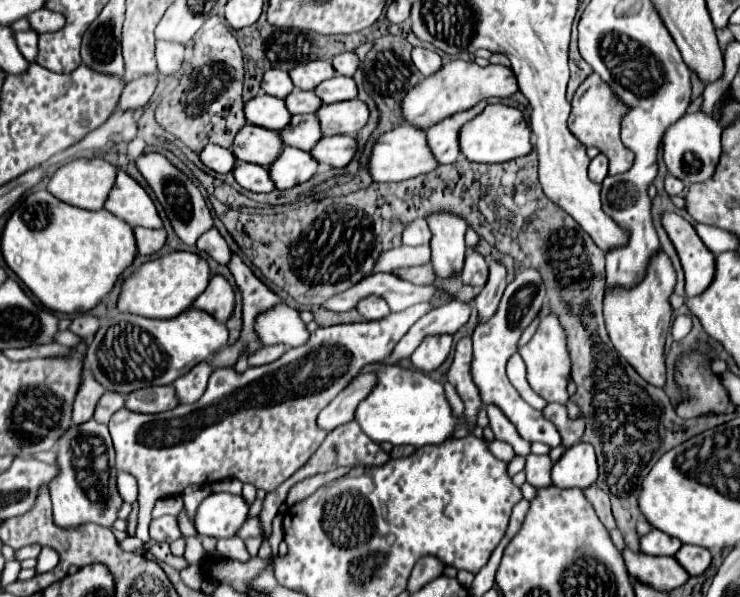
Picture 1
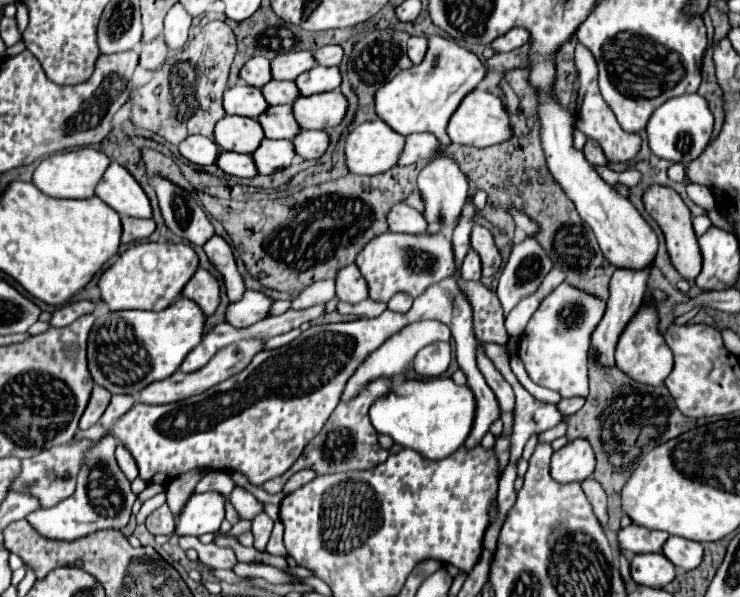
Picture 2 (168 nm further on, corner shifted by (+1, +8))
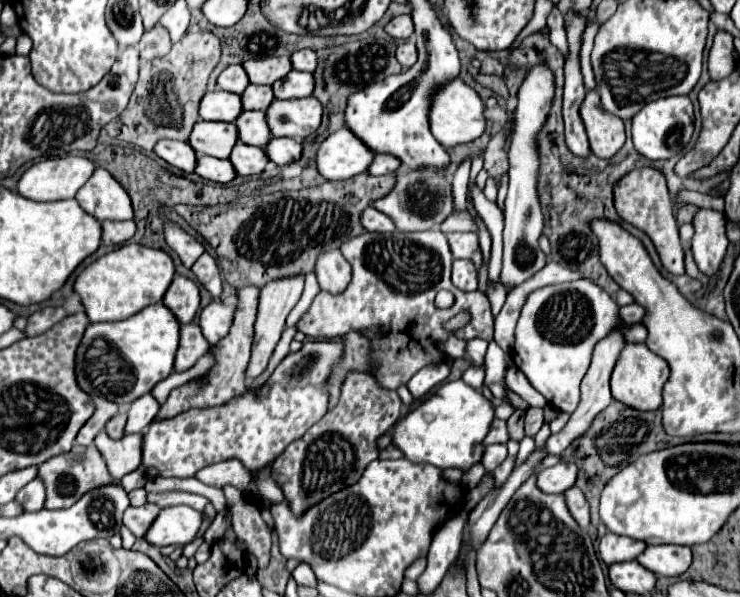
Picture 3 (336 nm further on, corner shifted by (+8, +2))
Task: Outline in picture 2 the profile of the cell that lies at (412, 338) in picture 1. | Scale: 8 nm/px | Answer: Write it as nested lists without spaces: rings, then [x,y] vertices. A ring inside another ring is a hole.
[[[420,320],[420,322],[412,322],[408,326],[404,326],[400,332],[396,332],[394,336],[390,336],[378,350],[374,350],[360,366],[358,370],[352,374],[352,378],[348,380],[342,396],[340,396],[340,404],[352,400],[354,396],[358,396],[358,392],[362,392],[362,388],[366,388],[366,384],[370,384],[370,380],[376,378],[392,378],[392,376],[400,376],[402,372],[406,372],[408,364],[414,360],[414,356],[418,354],[420,348],[424,348],[426,344],[438,342],[438,340],[450,340],[450,328],[446,328],[446,324],[438,322],[438,320]]]

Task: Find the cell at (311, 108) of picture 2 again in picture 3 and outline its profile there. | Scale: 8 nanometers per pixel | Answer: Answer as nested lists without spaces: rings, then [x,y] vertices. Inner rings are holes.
[[[313,96],[299,100],[275,100],[267,108],[267,124],[271,126],[271,136],[303,140],[319,128],[321,114],[321,102]]]

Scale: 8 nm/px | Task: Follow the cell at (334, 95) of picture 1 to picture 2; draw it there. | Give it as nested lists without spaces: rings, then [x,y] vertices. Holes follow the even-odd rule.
[[[314,66],[312,70],[304,72],[296,80],[302,96],[318,94],[318,92],[330,92],[338,90],[342,84],[340,68],[328,68],[328,66]]]

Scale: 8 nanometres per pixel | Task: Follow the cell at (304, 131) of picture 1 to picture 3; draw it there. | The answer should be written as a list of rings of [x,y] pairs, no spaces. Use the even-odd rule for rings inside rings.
[[[243,112],[239,114],[239,120],[235,120],[235,126],[239,130],[239,142],[251,144],[251,146],[265,146],[271,140],[269,126],[265,122],[265,112]]]

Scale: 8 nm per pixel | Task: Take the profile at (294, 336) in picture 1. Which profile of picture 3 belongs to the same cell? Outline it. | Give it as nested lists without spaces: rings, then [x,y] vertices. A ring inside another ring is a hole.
[[[213,300],[201,310],[199,328],[209,344],[217,344],[223,338],[223,334],[227,334],[233,320],[233,312],[235,306],[225,306],[219,300]]]

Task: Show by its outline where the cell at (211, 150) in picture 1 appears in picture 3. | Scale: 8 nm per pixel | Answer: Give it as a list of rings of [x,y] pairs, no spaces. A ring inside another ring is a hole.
[[[159,140],[153,148],[153,152],[165,160],[167,164],[183,170],[183,172],[193,172],[195,164],[197,164],[197,156],[195,150],[191,150],[191,146],[187,142],[179,142],[179,140]]]

